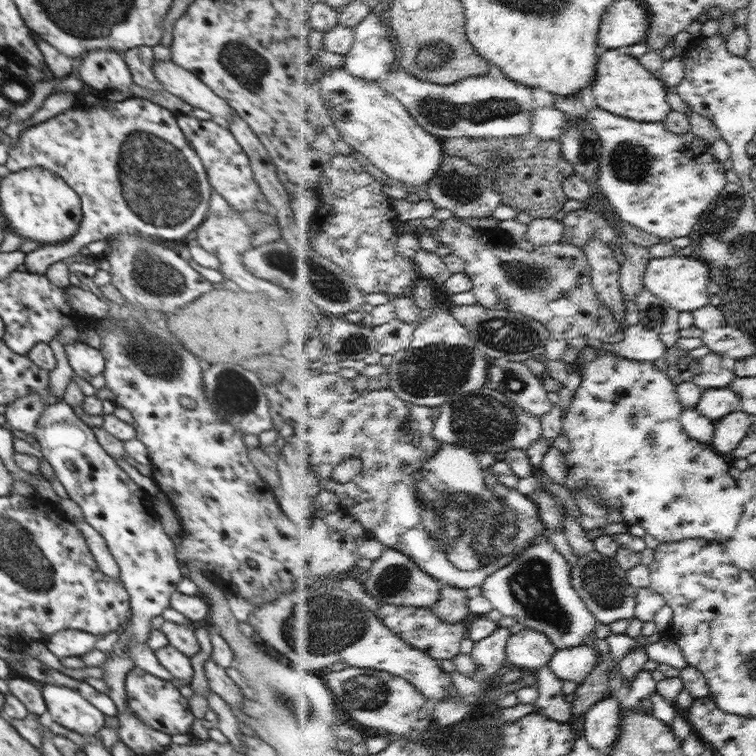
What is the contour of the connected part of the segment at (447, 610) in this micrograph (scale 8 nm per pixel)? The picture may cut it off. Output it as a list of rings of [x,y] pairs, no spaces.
[[[444,582],[443,598],[434,610],[437,614],[440,614],[440,619],[444,622],[458,624],[472,614],[470,600],[472,600],[472,597],[468,596],[468,589]]]

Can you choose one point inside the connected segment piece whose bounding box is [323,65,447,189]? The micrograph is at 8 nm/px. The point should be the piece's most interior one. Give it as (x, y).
(374, 122)

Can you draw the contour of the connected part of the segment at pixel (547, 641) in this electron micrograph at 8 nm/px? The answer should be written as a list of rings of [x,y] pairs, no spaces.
[[[527,627],[511,636],[506,653],[515,666],[529,673],[550,665],[556,650],[552,639],[545,632]]]

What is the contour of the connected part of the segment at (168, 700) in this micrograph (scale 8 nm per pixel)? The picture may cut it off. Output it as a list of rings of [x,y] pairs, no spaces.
[[[134,667],[125,680],[127,707],[129,711],[154,730],[174,736],[174,734],[191,734],[194,715],[190,711],[188,700],[170,681],[162,680],[141,668]]]

